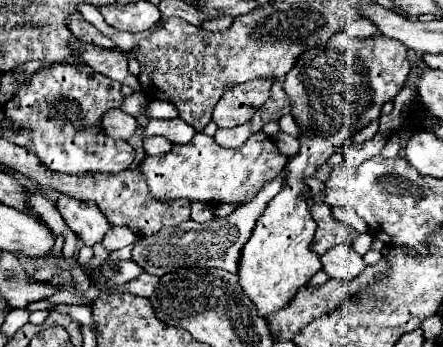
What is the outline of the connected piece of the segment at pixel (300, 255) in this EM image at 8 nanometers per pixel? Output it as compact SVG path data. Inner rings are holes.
M337 32L325 46L305 50L287 74L283 90L291 100L291 114L301 126L301 150L285 166L285 188L267 204L251 238L241 248L237 270L243 294L251 298L261 318L285 308L297 290L321 270L319 256L309 250L317 224L311 218L309 202L301 198L309 192L303 176L315 176L315 170L333 152L341 150L361 126L379 120L381 106L399 94L409 76L409 68L407 48L399 40L385 36L353 38Z

